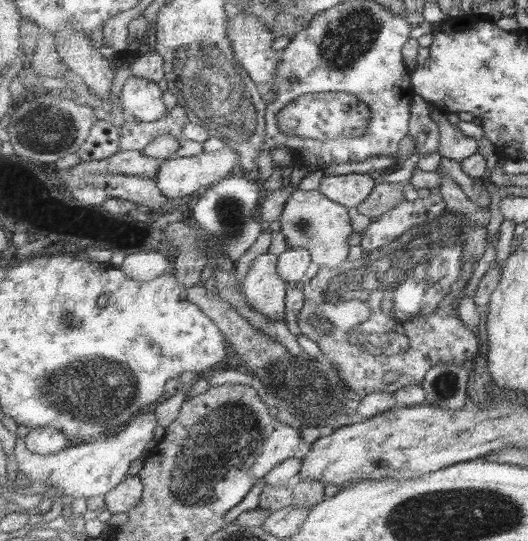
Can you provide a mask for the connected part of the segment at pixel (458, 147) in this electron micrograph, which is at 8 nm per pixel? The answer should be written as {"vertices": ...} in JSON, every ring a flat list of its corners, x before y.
{"vertices":[[440,107,431,109,431,118,438,123,441,129,438,152,443,157,463,162,468,157,478,153,478,141,474,137,464,135,458,127,448,121,447,112]]}

